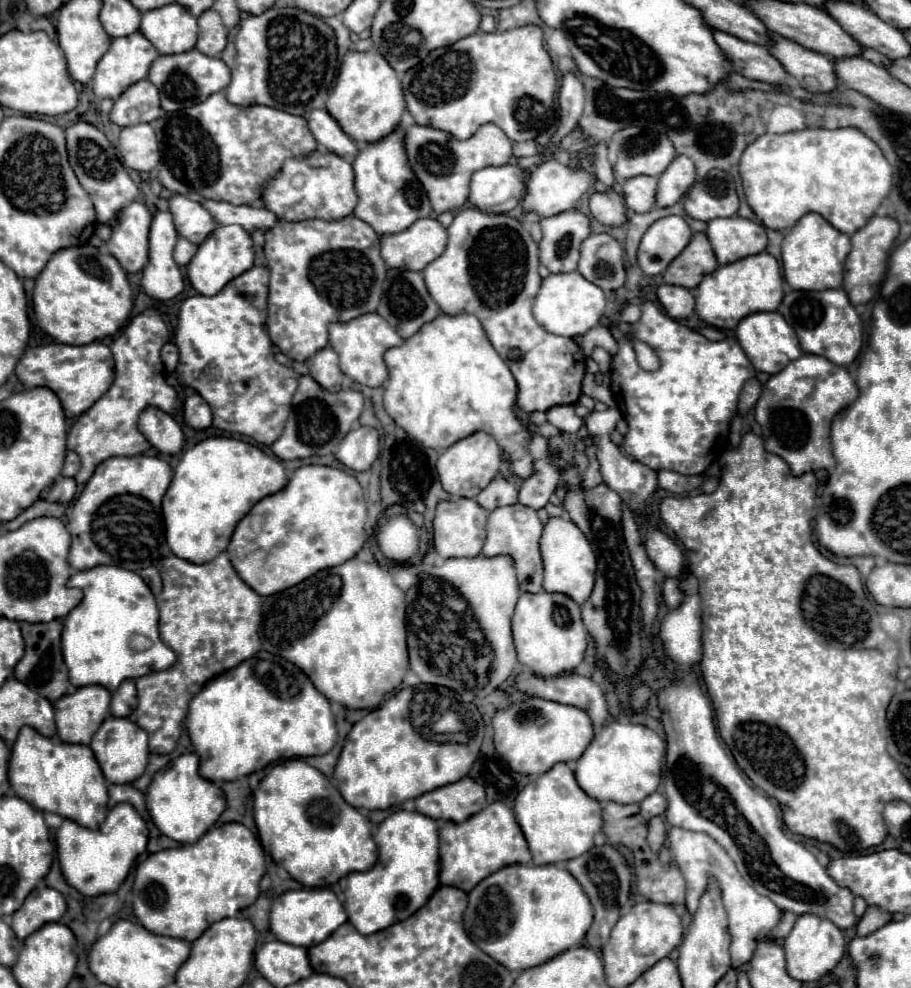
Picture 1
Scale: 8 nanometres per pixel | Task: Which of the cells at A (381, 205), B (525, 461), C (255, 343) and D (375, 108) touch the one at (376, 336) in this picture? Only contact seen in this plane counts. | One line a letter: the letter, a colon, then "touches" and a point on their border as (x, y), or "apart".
A: apart
B: touches (384, 360)
C: apart
D: apart

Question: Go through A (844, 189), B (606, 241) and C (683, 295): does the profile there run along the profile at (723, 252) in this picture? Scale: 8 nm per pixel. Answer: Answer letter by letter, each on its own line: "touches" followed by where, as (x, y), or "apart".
A: touches (763, 225)
B: apart
C: apart

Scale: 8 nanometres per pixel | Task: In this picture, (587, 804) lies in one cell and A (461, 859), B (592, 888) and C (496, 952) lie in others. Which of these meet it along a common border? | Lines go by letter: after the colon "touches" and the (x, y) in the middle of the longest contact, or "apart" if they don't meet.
A: touches (523, 835)
B: touches (579, 855)
C: touches (547, 864)

